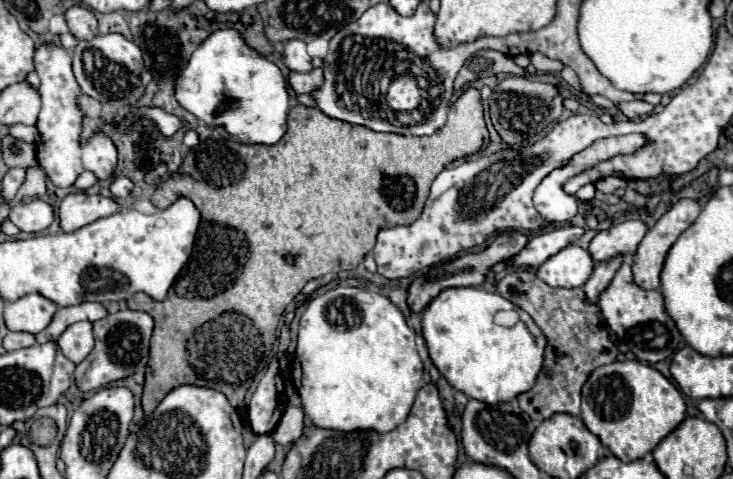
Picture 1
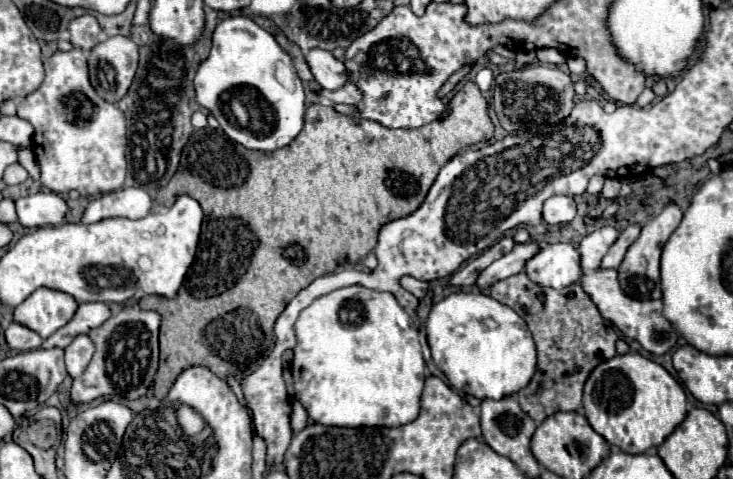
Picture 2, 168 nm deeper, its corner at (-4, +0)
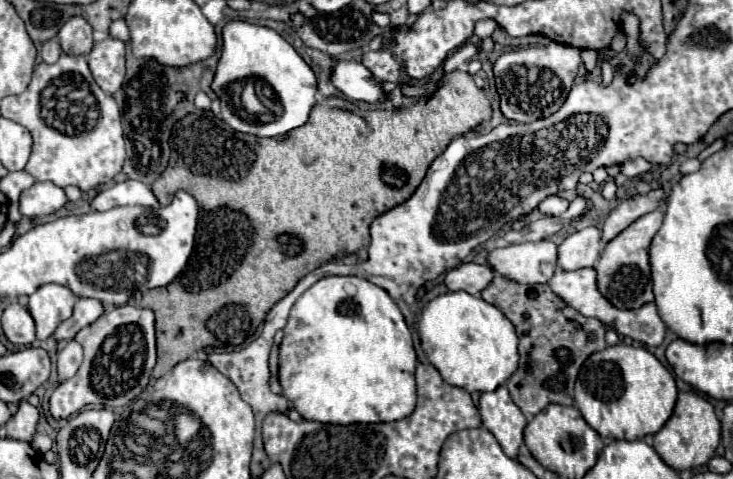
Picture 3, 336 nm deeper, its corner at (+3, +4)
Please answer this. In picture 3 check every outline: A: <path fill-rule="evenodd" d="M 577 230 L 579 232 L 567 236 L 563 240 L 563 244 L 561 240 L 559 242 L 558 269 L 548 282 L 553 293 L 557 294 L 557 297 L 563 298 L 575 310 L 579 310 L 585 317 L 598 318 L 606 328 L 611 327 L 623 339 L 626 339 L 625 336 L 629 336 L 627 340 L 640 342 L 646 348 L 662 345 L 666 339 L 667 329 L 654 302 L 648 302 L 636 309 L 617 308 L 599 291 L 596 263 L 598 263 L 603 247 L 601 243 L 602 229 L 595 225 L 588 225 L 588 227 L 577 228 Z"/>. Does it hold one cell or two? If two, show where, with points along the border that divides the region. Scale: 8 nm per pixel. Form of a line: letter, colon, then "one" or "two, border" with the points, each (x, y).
A: two, border (595, 267), (588, 266), (571, 270), (558, 269)

